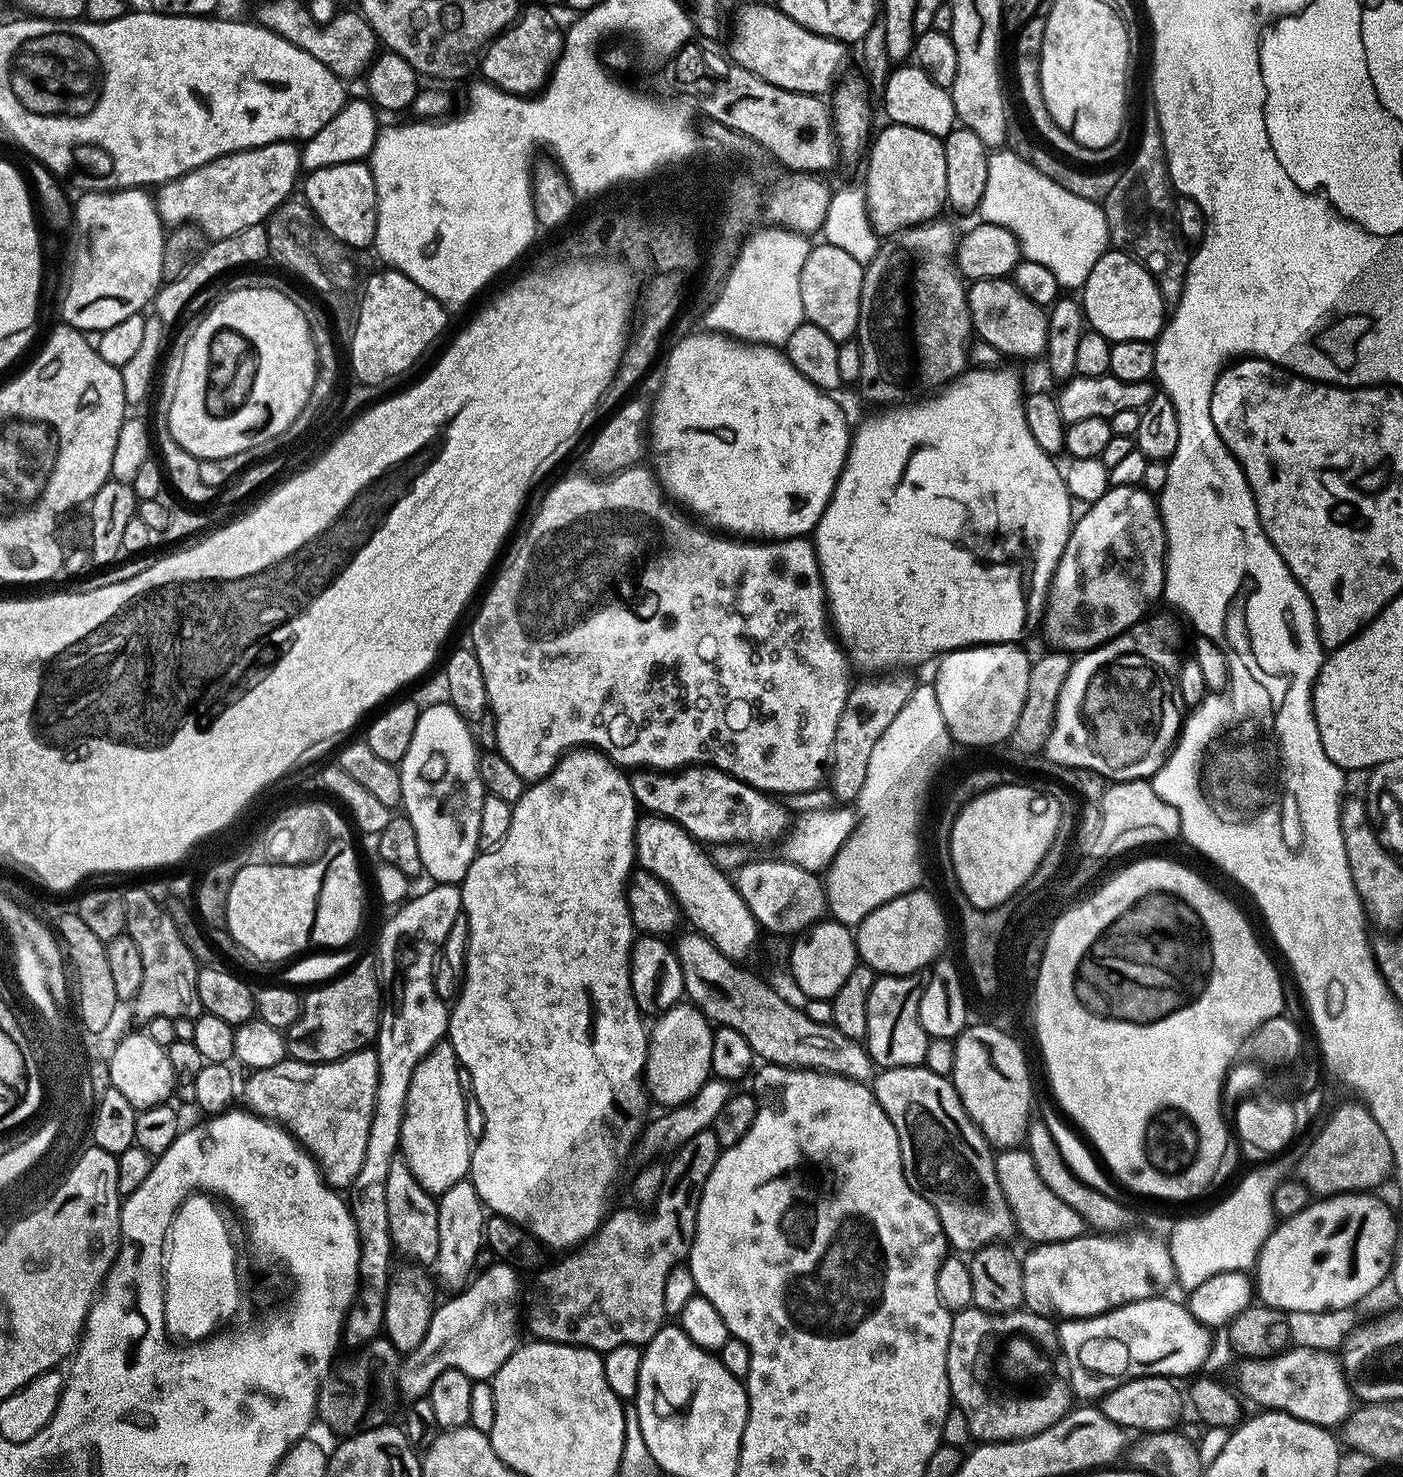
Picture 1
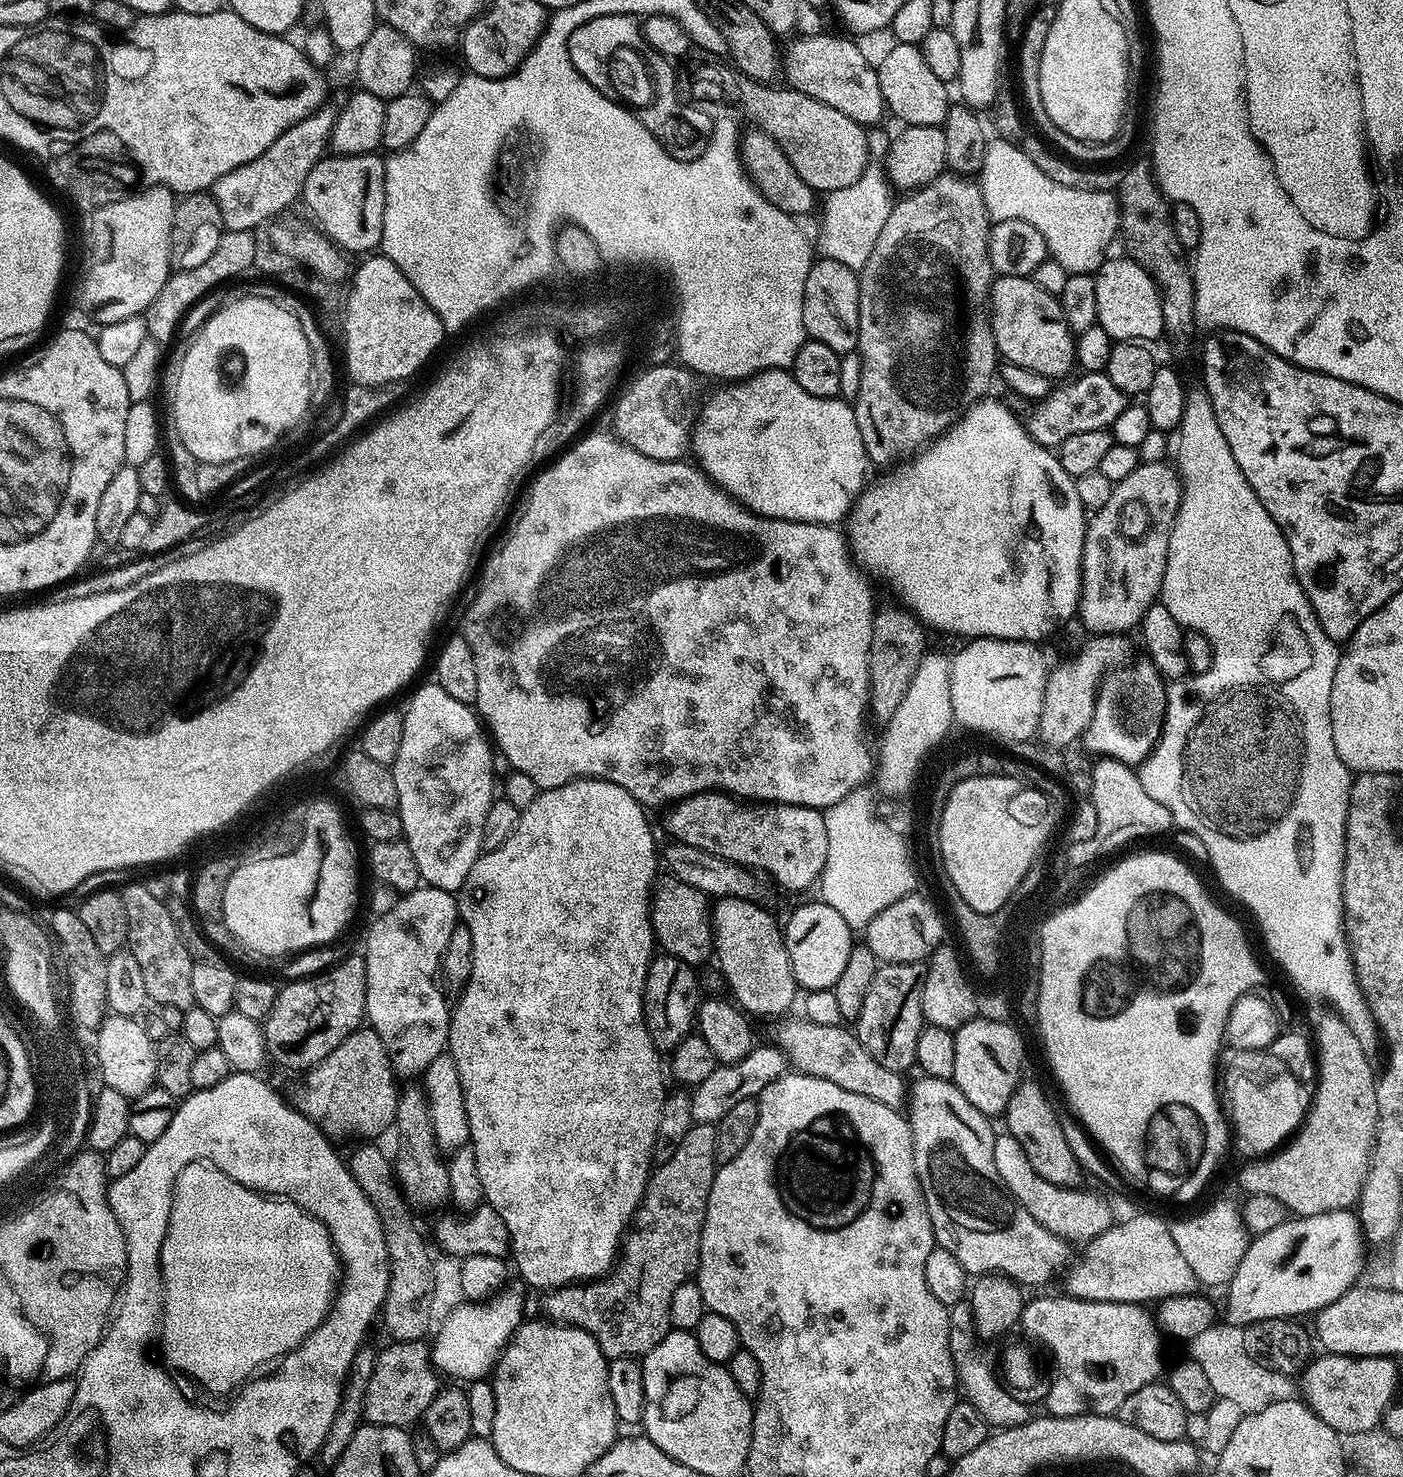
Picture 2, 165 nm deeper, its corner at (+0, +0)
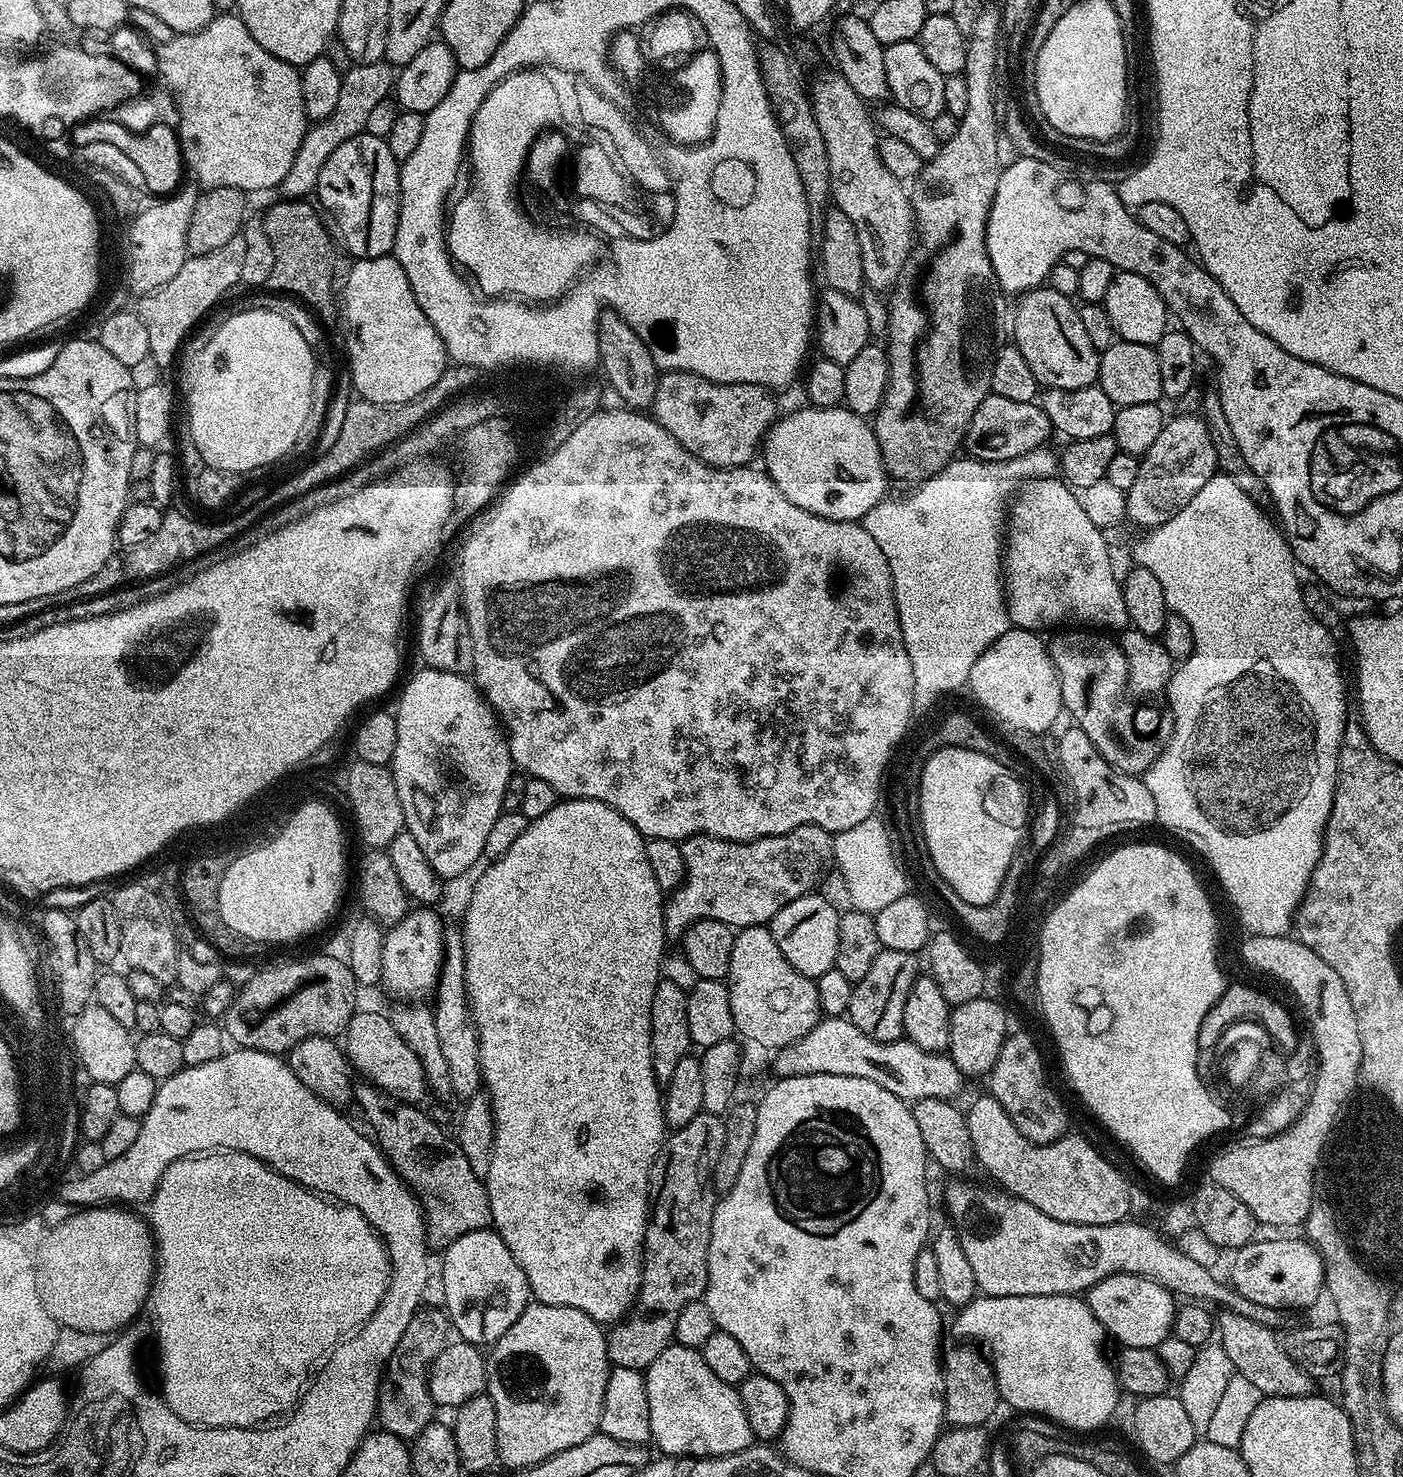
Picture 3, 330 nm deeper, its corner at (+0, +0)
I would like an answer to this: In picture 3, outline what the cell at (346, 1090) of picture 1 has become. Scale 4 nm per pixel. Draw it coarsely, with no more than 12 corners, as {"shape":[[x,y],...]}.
{"shape":[[358,1010],[348,1063],[402,1104],[428,1083],[418,1054],[383,1011]]}

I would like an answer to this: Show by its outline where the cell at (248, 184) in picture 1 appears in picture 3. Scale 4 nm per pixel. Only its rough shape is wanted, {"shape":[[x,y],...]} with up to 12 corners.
{"shape":[[353,63],[338,104],[302,138],[279,195],[311,197],[326,158],[364,132],[393,65]]}

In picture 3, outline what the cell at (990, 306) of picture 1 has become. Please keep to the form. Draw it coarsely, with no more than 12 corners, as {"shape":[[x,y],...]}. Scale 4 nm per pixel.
{"shape":[[1047,286],[1023,293],[1011,339],[1037,385],[1091,388],[1100,352],[1080,309]]}

